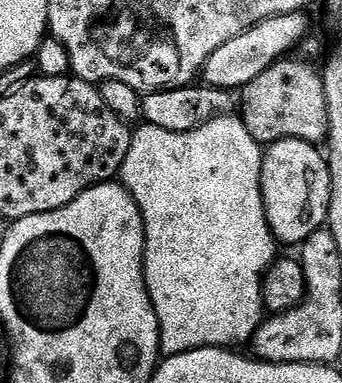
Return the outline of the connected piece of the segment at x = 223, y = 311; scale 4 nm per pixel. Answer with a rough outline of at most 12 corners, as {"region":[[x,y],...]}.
{"region":[[239,113],[148,123],[144,213],[165,355],[251,343],[277,261]]}

